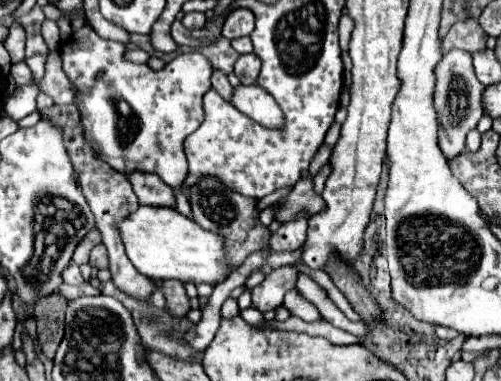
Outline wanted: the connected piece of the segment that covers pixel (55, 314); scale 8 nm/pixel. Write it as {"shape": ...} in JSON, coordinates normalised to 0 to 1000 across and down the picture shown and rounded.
{"shape":[[[106,772],[86,803],[78,803],[78,845],[74,845],[74,898],[82,908],[82,924],[94,940],[106,940],[114,924],[114,908],[122,903],[122,887],[130,877],[130,814],[134,814],[134,782],[122,772]]]}

